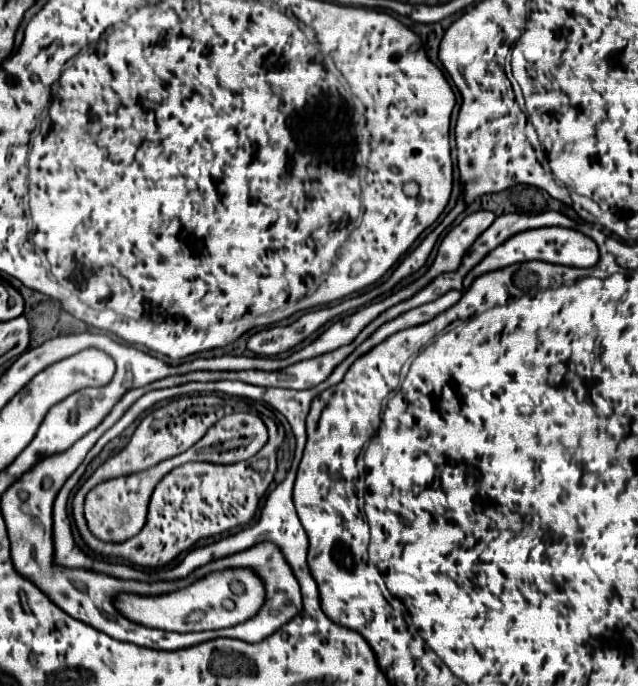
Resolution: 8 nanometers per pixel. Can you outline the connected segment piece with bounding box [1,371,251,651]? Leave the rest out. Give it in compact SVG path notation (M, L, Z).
M193 371L187 375L175 375L175 377L167 377L163 381L155 381L143 389L131 389L121 397L121 401L103 419L103 423L97 429L93 429L91 433L87 433L87 437L79 439L71 449L67 449L67 453L59 453L59 457L47 457L49 461L41 461L37 467L33 467L29 473L25 473L19 481L15 481L15 485L3 495L3 501L1 501L3 517L5 517L9 539L11 539L11 561L13 561L15 571L19 575L27 577L33 585L37 585L67 615L95 627L101 633L107 633L109 637L113 637L117 641L127 641L127 643L135 643L135 645L143 645L143 647L151 647L151 649L175 651L175 649L185 649L185 647L203 643L207 639L223 637L223 633L227 633L227 629L217 629L215 633L163 633L159 629L155 631L155 629L147 629L141 625L131 625L131 621L127 621L125 617L119 617L119 613L115 613L115 609L111 609L111 601L107 601L107 597L111 597L111 593L115 593L115 589L127 589L127 591L139 591L139 593L163 593L167 589L179 589L179 587L183 589L183 585L189 585L191 581L195 581L195 577L203 577L203 573L215 571L215 561L211 561L211 563L195 569L187 577L175 579L175 581L127 581L127 579L117 579L117 577L111 577L111 575L105 575L99 571L91 571L91 569L65 569L53 561L53 501L55 501L59 489L63 487L63 483L83 463L85 455L97 443L97 439L109 427L113 427L113 423L117 423L119 417L147 391L177 387L177 385L183 385L189 381L205 381L207 383L207 381L231 379L231 381L247 383L247 377L251 377L251 371L219 371L219 373Z

